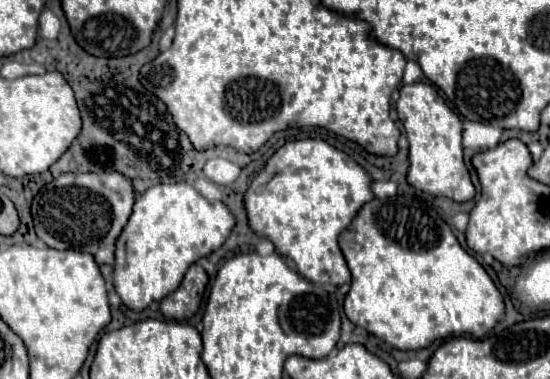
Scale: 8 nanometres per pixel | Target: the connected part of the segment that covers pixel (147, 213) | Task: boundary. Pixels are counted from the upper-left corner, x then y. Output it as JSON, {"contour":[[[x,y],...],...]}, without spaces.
{"contour":[[[185,181],[153,185],[137,199],[133,215],[119,235],[113,273],[115,291],[129,309],[143,311],[153,301],[173,293],[189,265],[217,251],[233,227],[235,219],[229,207],[223,201],[207,201],[193,185]]]}

